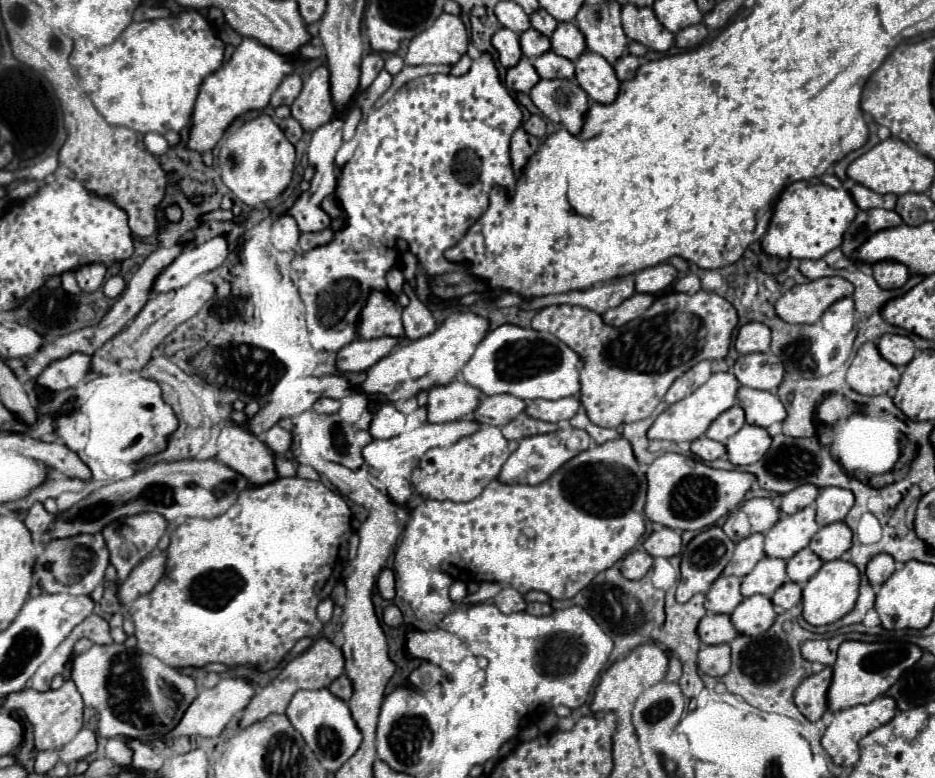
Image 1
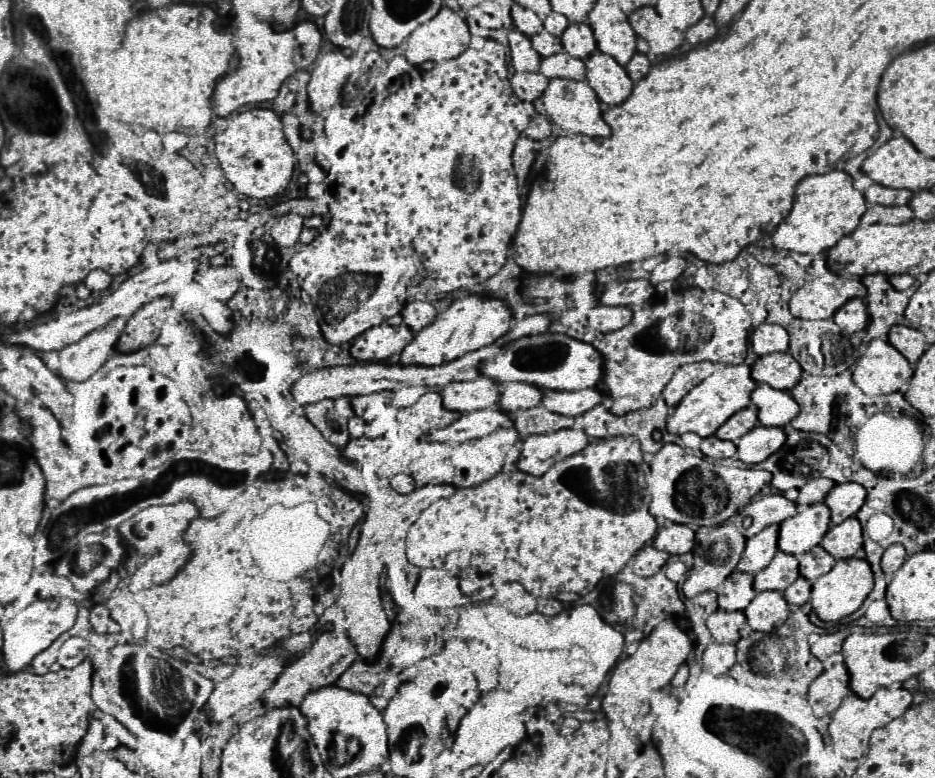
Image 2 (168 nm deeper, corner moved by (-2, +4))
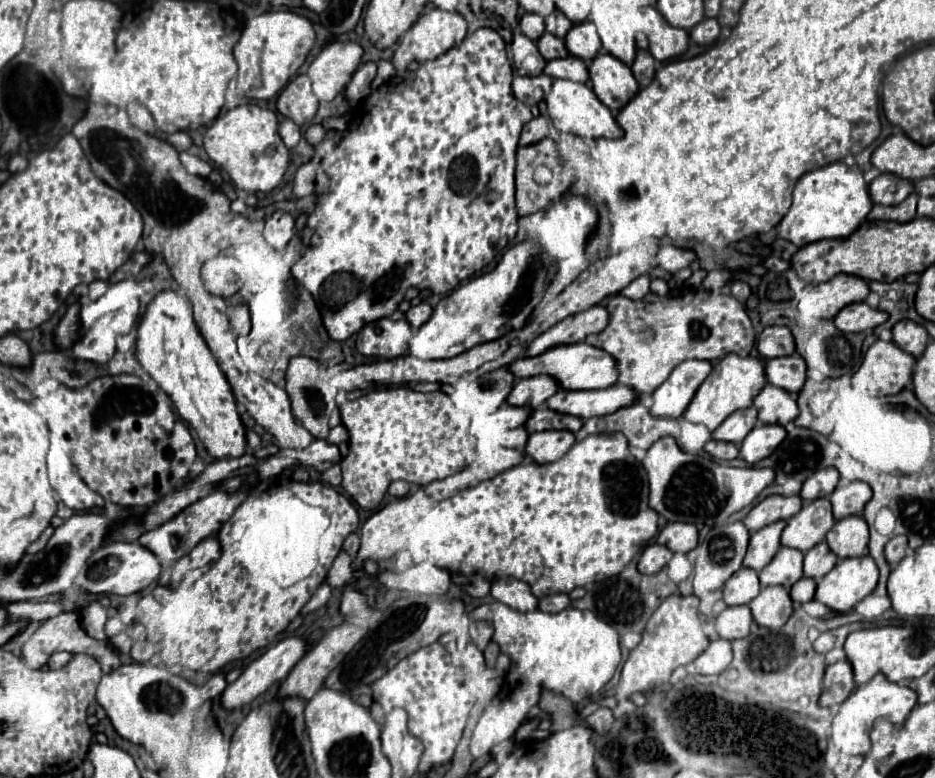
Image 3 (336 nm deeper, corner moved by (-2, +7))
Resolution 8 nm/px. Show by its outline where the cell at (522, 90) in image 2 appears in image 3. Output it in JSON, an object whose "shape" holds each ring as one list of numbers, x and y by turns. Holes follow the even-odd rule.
{"shape":[[540,74,540,76,514,76,512,80,512,90,514,90,514,96,524,102,524,104,538,104,544,94,550,92,550,86,552,86,552,78,546,76,546,74]]}

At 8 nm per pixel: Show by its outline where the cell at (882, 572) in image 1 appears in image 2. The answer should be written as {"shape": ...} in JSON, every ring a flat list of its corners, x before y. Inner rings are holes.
{"shape":[[890,545,880,561,880,567,884,573,894,573,896,569,900,569,900,565,904,563,906,557,906,549,902,545]]}

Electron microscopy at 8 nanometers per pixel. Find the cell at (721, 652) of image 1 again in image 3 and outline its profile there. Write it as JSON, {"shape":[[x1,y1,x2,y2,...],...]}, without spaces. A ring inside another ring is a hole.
{"shape":[[712,640,708,648,694,660,698,674,720,674,732,662,732,646,728,640]]}

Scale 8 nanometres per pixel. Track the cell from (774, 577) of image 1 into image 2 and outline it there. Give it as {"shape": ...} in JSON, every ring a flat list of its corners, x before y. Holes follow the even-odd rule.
{"shape":[[778,551,772,563,764,569,760,569,754,575,754,591,786,591,786,587,798,577,798,559,796,555,788,555]]}

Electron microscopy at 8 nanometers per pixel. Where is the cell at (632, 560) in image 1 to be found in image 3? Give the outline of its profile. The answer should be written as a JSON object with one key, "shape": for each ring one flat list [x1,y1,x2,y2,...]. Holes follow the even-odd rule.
{"shape":[[650,544,644,548,644,552,638,560,638,572,640,574,656,574,658,570,662,570,668,564,670,558,672,558,672,552,666,546]]}

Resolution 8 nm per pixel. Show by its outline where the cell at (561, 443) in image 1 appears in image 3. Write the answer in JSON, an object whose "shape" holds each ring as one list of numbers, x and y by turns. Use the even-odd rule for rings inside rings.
{"shape":[[568,430,534,432,534,434,530,434,524,452,536,464,550,464,550,462,556,462,558,458,562,458,574,446,574,442,576,442,576,438]]}

